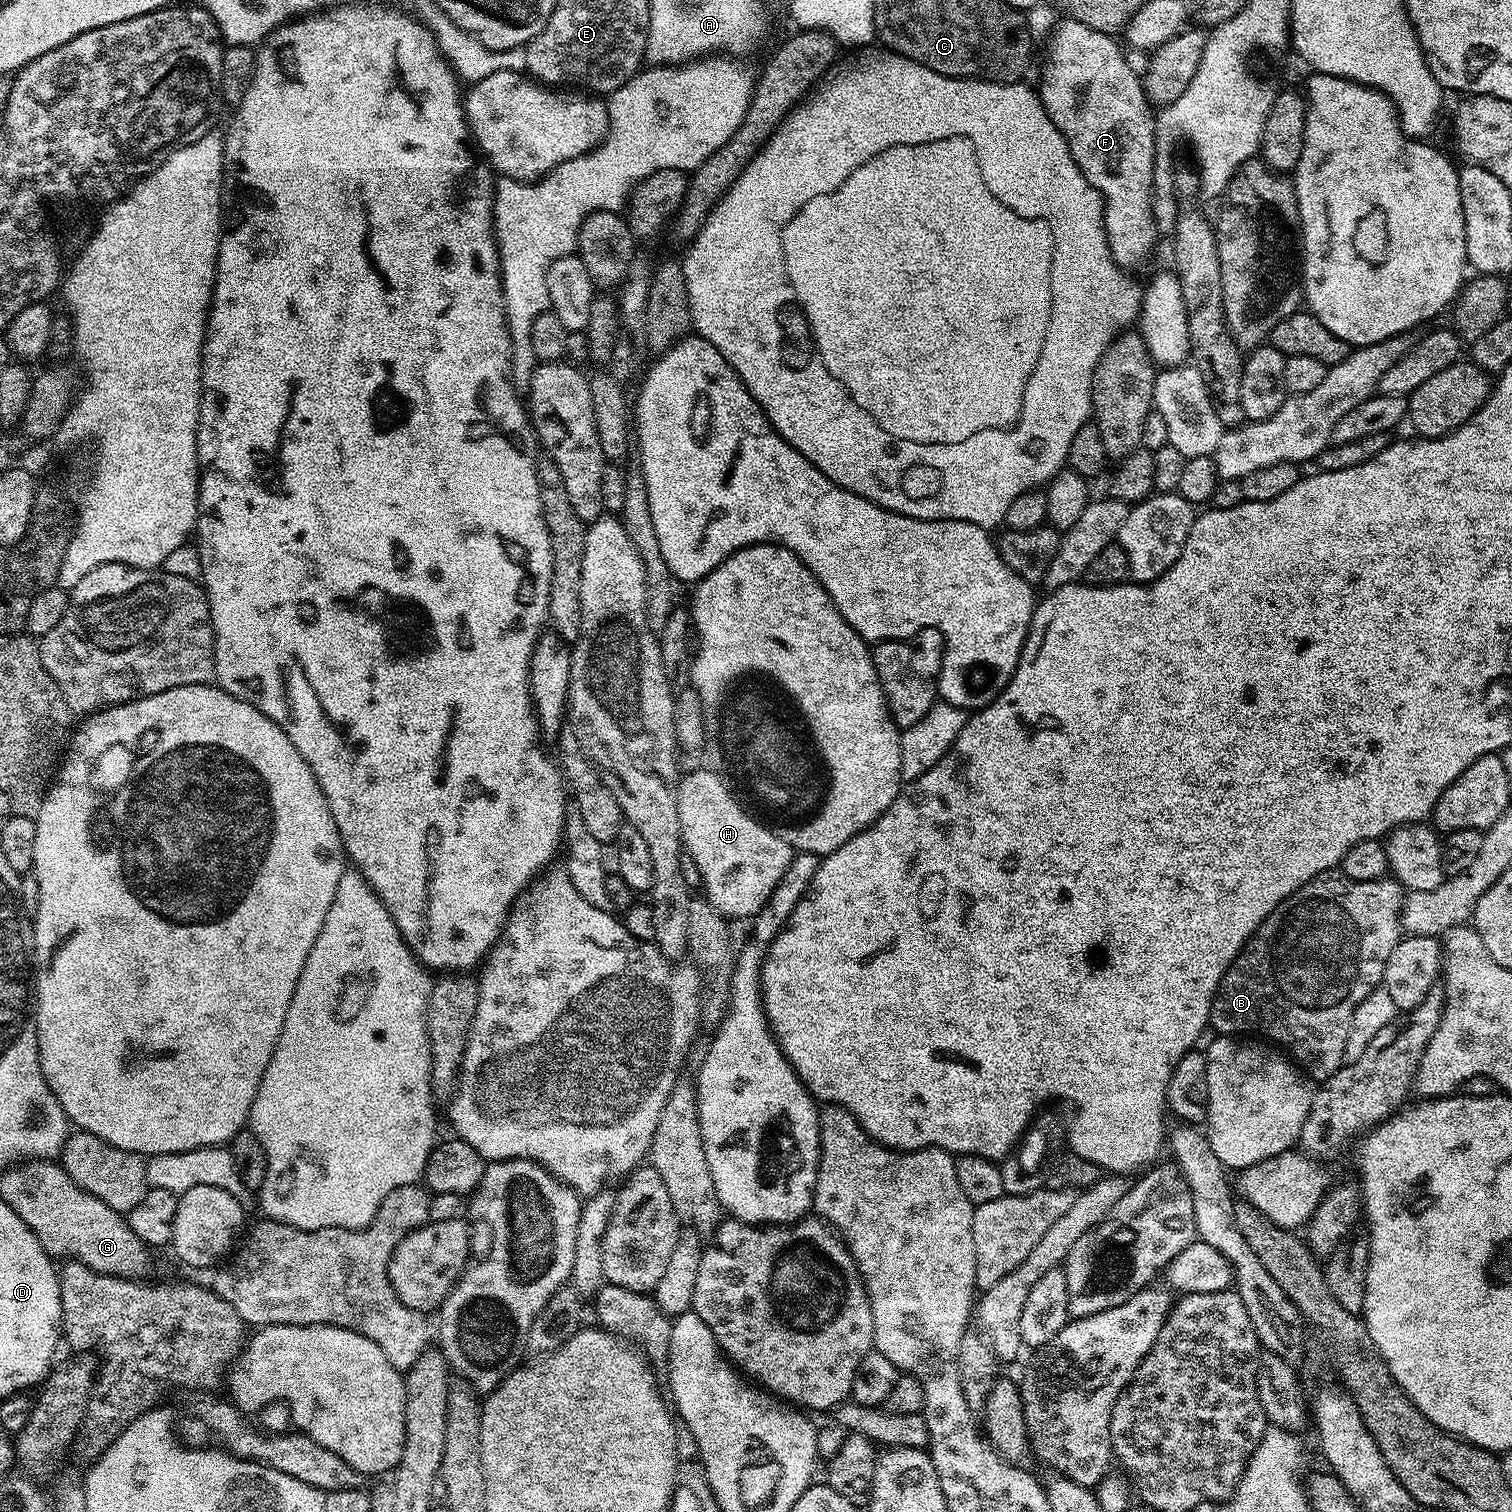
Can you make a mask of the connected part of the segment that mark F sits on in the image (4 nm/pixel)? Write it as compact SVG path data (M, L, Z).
M1064 18L1061 21L1048 40L1044 81L1038 84L1040 100L1062 138L1066 138L1066 146L1070 146L1070 154L1078 170L1082 170L1086 182L1090 182L1104 200L1104 229L1114 262L1125 270L1140 268L1147 262L1152 247L1158 241L1152 213L1152 179L1156 165L1154 108L1144 92L1141 73L1132 69L1131 62L1124 57L1125 49L1116 45L1116 36L1090 30L1090 26L1077 20Z

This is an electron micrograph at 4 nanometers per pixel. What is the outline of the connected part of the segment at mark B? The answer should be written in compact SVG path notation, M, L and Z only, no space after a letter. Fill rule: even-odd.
M1333 870L1324 872L1320 876L1315 876L1310 882L1306 882L1304 888L1299 888L1293 896L1282 901L1265 918L1262 926L1258 926L1256 933L1244 943L1244 949L1240 951L1238 958L1234 958L1234 962L1226 970L1226 974L1212 999L1212 1009L1208 1015L1211 1031L1214 1030L1213 1033L1221 1036L1231 1037L1235 1037L1237 1034L1248 1034L1244 1032L1257 1032L1258 1035L1265 1036L1265 1038L1260 1037L1265 1041L1273 1040L1273 1042L1268 1042L1273 1045L1281 1044L1281 1046L1276 1046L1283 1049L1313 1081L1323 1082L1329 1080L1345 1063L1346 1034L1350 1034L1350 1018L1354 1018L1354 1010L1358 1010L1358 1002L1362 1002L1362 998L1366 998L1366 994L1370 994L1375 988L1381 987L1386 962L1390 959L1394 946L1402 939L1400 913L1404 911L1405 899L1405 889L1401 888L1392 878L1375 880L1374 882L1354 882L1350 878L1346 878L1343 872Z

